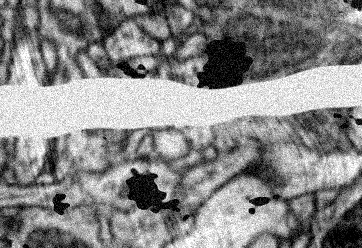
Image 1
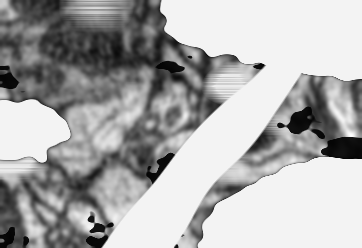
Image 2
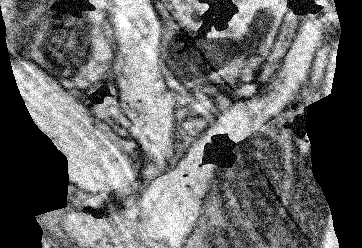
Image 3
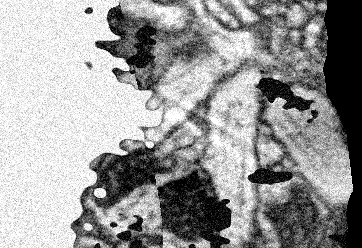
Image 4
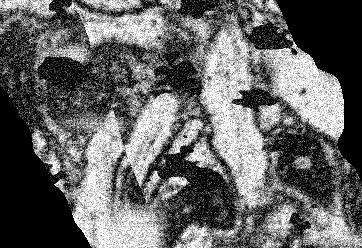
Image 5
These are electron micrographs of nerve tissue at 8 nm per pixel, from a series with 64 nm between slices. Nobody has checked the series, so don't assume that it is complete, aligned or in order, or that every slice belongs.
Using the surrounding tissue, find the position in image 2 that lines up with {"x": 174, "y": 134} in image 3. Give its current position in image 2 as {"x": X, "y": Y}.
{"x": 146, "y": 145}

